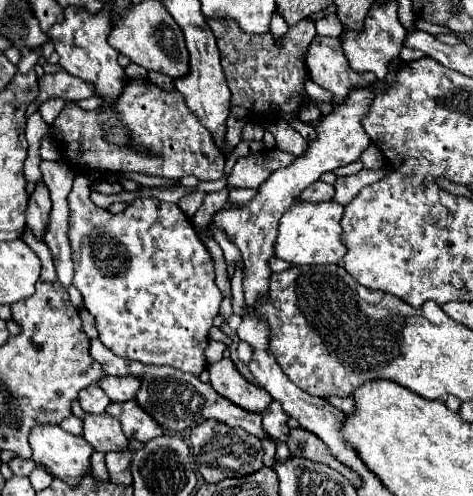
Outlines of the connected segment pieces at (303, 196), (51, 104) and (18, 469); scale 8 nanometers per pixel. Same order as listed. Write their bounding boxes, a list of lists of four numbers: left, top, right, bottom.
[[300,181,334,203],[39,97,65,125],[8,457,36,477]]

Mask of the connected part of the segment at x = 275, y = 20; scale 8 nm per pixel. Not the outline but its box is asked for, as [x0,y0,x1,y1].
[270,13,288,39]

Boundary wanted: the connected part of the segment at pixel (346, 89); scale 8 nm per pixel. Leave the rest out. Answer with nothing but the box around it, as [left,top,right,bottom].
[306,35,378,105]

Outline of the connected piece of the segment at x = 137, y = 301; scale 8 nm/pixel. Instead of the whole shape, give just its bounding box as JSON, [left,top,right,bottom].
[68,175,222,377]

